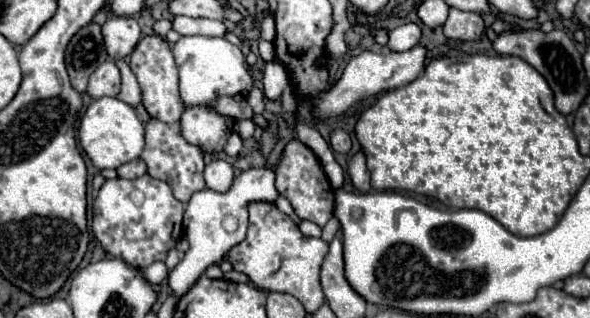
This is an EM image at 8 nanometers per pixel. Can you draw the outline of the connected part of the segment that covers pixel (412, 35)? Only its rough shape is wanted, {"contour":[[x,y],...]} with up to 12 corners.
{"contour":[[406,23],[388,33],[386,47],[408,51],[420,39],[420,27]]}

